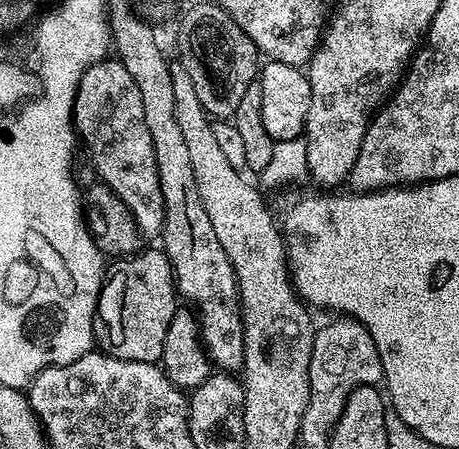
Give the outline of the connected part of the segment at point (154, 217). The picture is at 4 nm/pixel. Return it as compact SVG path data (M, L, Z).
M103 59L84 71L77 87L74 96L74 127L81 144L83 141L90 152L90 161L98 172L97 180L124 201L143 238L157 238L164 227L164 195L160 191L156 151L152 151L152 135L148 135L148 123L144 123L144 103L140 103L140 90L136 88L136 82L132 80L132 75L128 75L128 67L124 67L121 61Z

